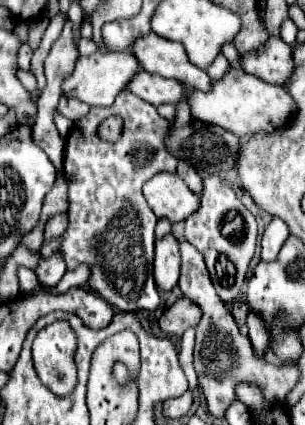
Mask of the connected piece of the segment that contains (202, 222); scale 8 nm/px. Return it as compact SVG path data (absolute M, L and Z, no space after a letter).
M219 177L203 179L203 197L197 213L185 219L185 239L195 245L205 257L207 269L211 273L211 281L219 293L219 297L229 303L233 301L245 279L249 263L255 253L257 243L257 221L247 211L247 207L237 199L235 191L223 183Z

